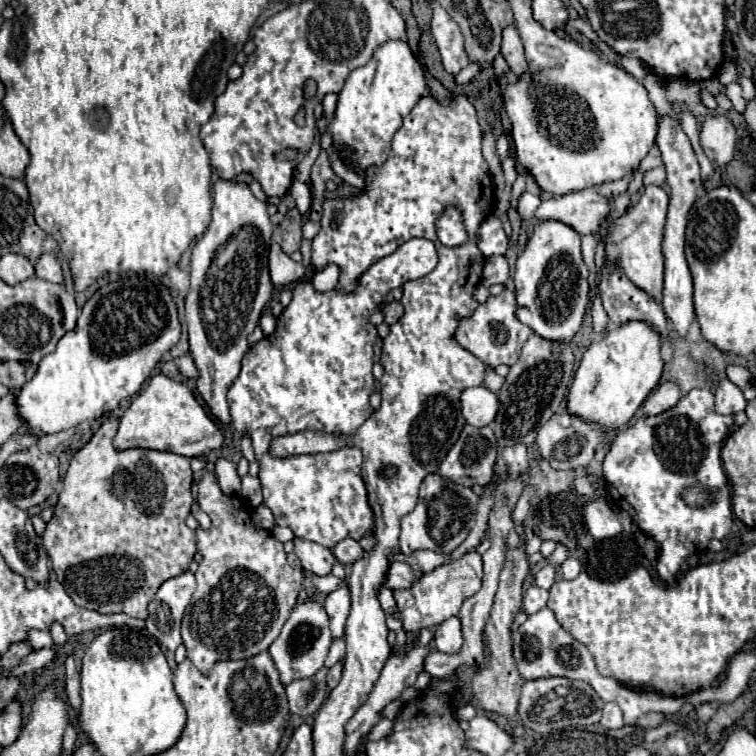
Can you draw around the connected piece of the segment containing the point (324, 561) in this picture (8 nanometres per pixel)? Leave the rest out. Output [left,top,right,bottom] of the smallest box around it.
[294,538,336,576]

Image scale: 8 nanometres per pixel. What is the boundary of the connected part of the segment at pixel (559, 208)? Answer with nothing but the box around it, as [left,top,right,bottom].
[538,188,614,234]

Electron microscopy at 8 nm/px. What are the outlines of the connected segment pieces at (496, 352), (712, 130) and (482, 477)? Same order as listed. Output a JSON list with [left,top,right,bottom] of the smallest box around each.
[[456,290,532,368],[700,114,736,166],[438,424,496,488]]

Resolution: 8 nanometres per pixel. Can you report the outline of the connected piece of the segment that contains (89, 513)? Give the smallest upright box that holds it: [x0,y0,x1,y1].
[42,416,196,620]

